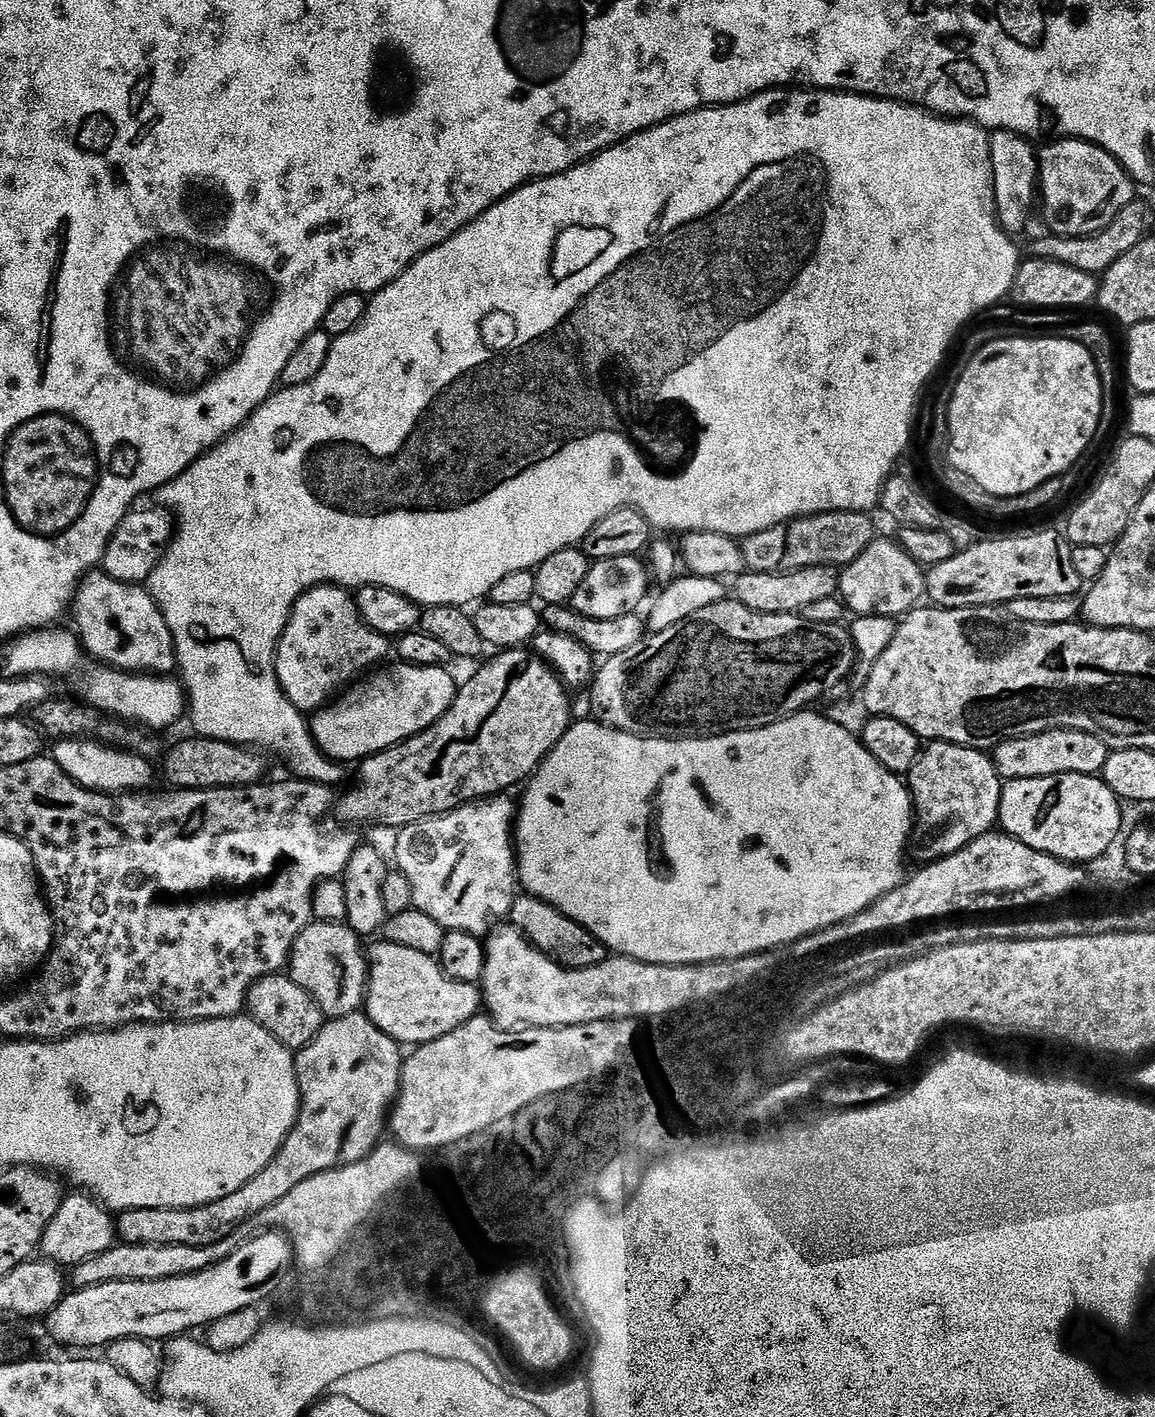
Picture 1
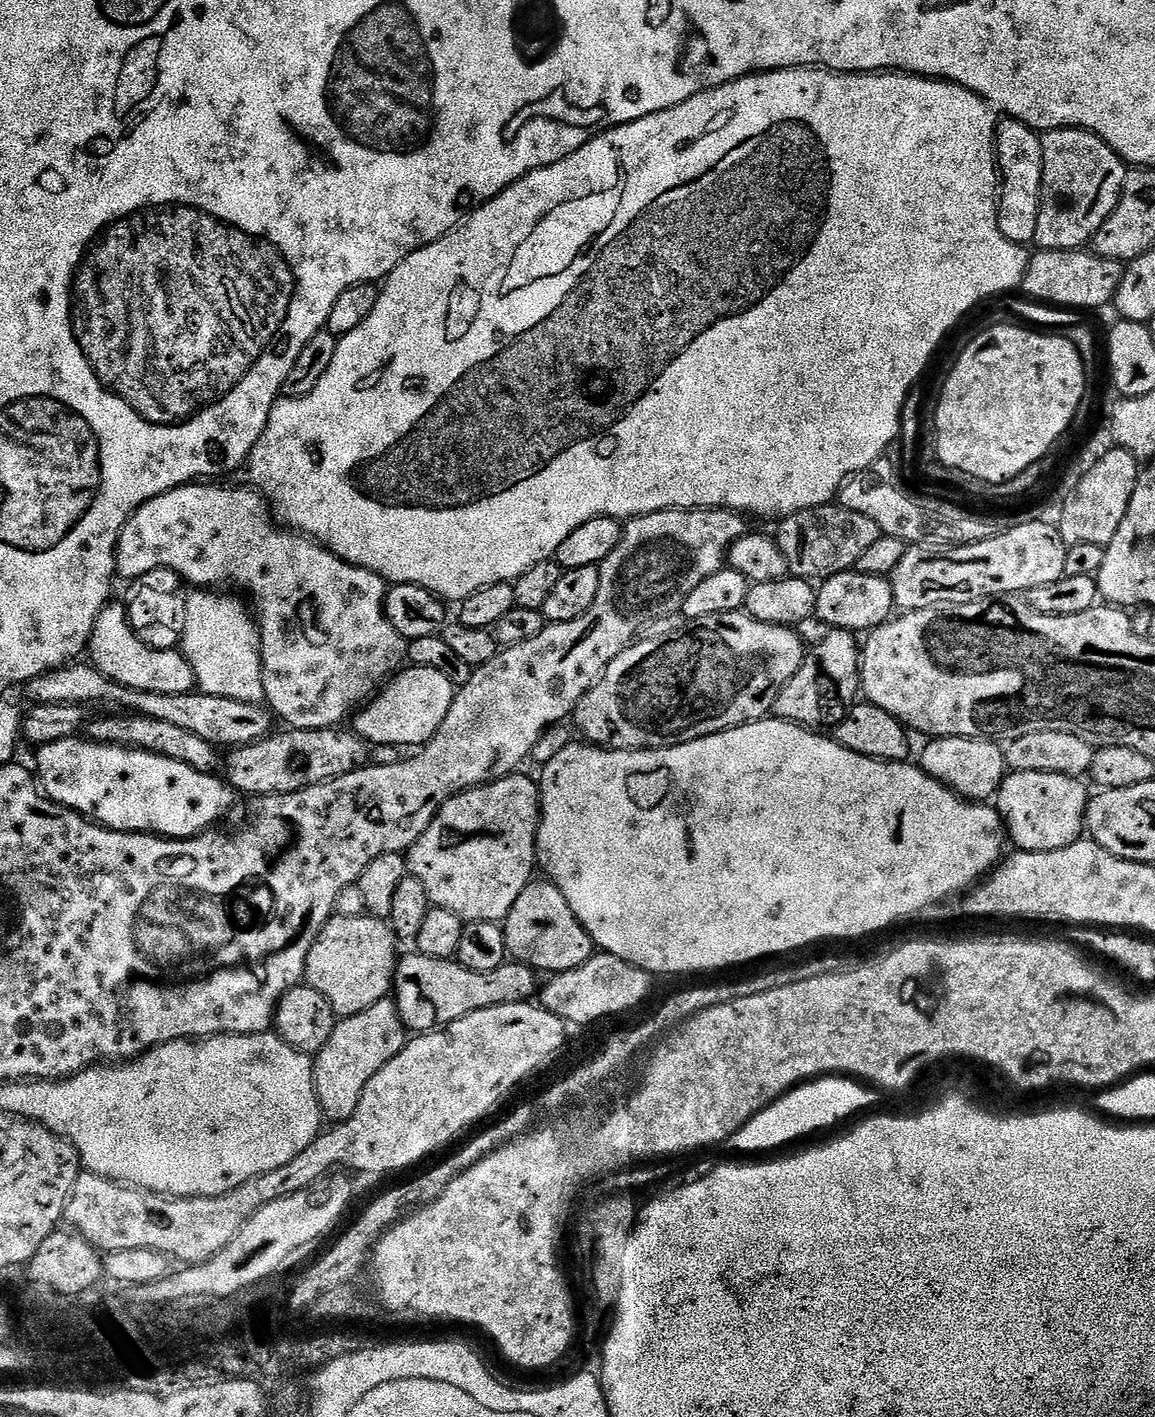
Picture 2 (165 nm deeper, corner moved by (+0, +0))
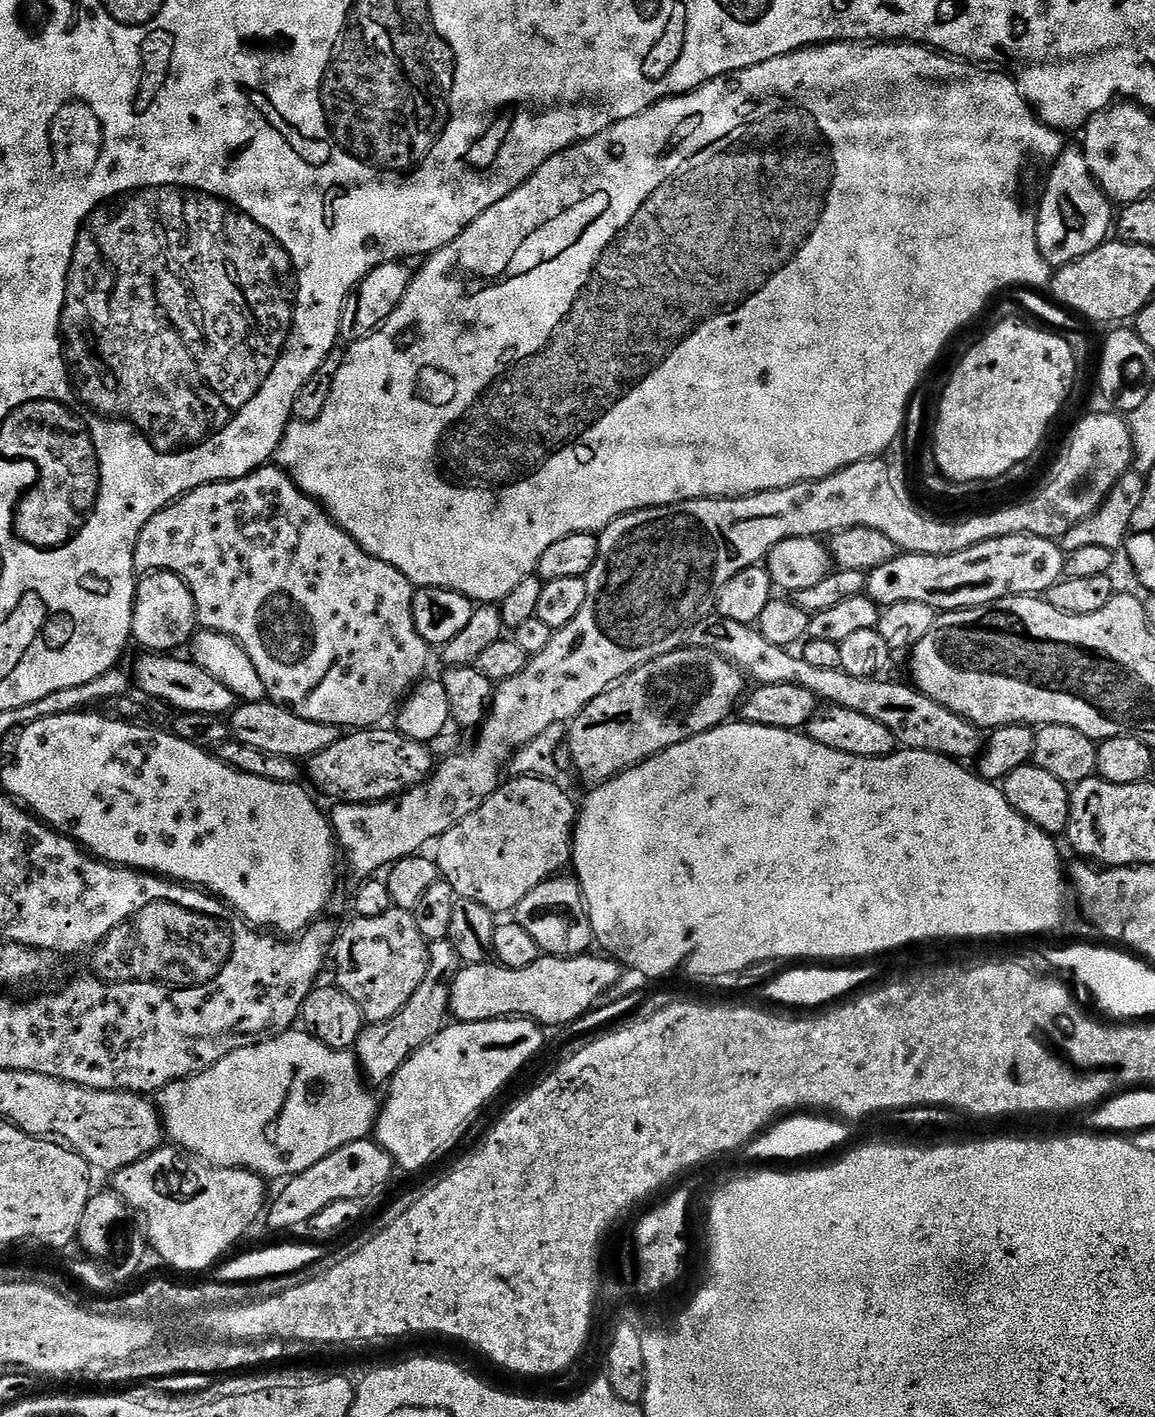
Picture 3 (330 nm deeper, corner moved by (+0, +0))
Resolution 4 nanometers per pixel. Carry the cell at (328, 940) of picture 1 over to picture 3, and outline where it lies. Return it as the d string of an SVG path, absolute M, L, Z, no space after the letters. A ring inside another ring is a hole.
M395 906L378 918L352 918L341 932L339 929L335 933L330 949L330 964L336 967L335 987L354 1000L368 1024L389 1020L410 1000L428 973L429 959L429 945L413 922L411 911Z

